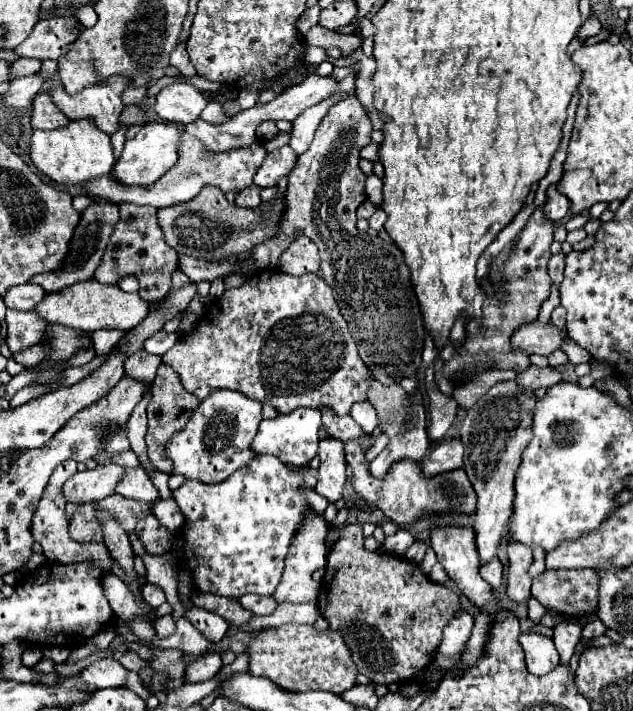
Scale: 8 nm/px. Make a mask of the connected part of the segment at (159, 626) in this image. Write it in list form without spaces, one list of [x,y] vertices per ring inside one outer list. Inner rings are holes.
[[[171,614],[159,617],[154,623],[156,635],[165,639],[173,635],[176,631],[176,621]]]

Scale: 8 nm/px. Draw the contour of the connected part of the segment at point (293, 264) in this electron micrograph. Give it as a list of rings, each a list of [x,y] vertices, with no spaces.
[[[310,238],[294,240],[288,250],[280,256],[280,268],[288,274],[306,274],[306,272],[320,272],[320,256],[318,248]]]

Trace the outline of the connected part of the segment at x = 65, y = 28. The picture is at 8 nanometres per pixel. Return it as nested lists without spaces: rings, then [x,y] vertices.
[[[50,18],[36,22],[32,34],[16,46],[16,54],[38,60],[58,60],[76,42],[80,22],[76,18]]]

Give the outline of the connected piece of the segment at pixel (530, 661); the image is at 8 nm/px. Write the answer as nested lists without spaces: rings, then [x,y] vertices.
[[[526,632],[526,634],[520,634],[520,644],[524,648],[526,666],[530,674],[542,676],[558,666],[558,650],[554,648],[552,638]]]

